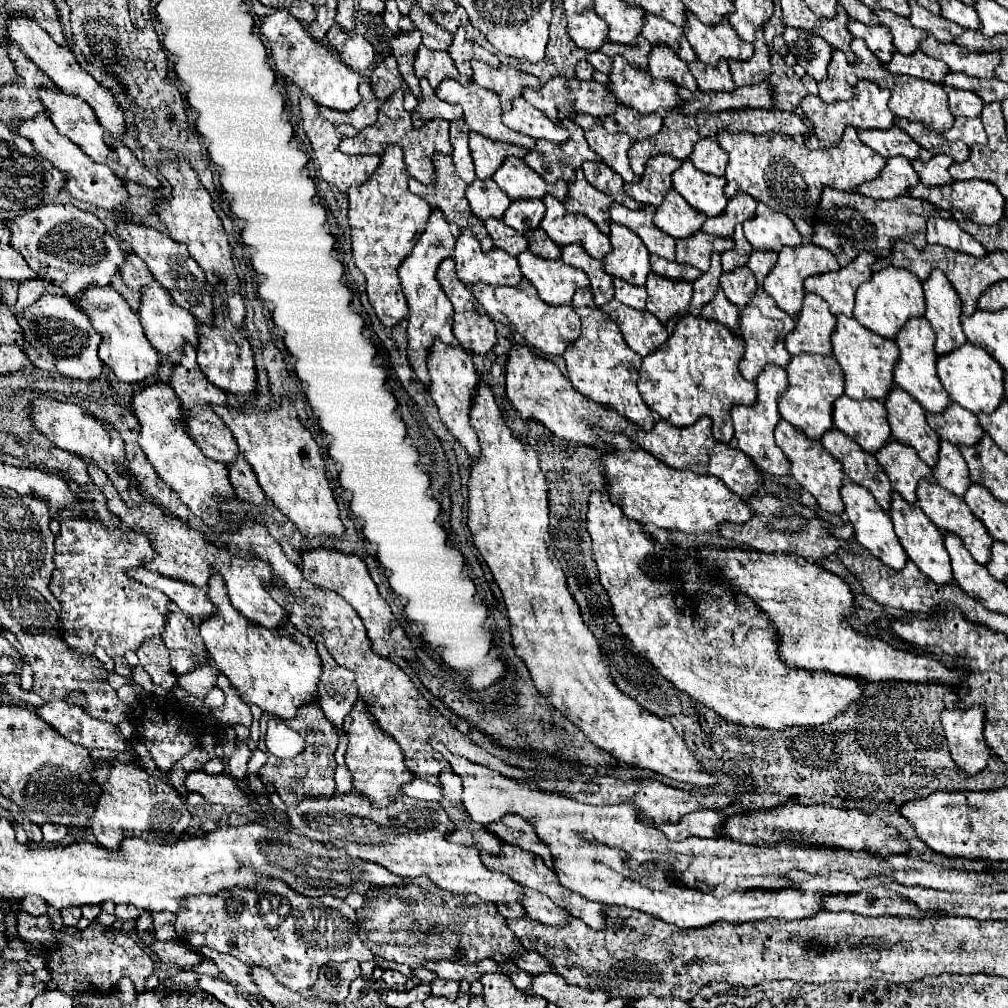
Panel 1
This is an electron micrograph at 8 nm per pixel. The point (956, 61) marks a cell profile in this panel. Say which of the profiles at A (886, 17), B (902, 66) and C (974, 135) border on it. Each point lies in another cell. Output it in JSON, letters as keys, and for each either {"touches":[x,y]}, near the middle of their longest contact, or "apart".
{"A":{"touches":[921,40]},"B":{"touches":[934,58]},"C":"apart"}

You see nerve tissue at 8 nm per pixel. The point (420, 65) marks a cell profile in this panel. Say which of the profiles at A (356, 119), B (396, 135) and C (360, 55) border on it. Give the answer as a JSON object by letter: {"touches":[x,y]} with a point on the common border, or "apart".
{"A":"apart","B":"apart","C":"apart"}

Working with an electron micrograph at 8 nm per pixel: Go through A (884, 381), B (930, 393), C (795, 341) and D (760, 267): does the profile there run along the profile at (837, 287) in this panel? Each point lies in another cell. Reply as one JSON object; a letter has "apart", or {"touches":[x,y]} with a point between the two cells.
{"A":{"touches":[844,314]},"B":"apart","C":{"touches":[823,300]},"D":"apart"}

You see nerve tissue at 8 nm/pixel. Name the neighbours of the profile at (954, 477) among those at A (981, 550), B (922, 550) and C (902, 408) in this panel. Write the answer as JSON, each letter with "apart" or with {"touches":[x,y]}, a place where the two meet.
{"A":{"touches":[947,490]},"B":"apart","C":{"touches":[937,454]}}

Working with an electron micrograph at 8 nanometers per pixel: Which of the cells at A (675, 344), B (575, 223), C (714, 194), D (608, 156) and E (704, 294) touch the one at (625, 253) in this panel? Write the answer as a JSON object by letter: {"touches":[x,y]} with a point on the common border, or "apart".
{"A":"apart","B":{"touches":[610,247]},"C":"apart","D":"apart","E":"apart"}

